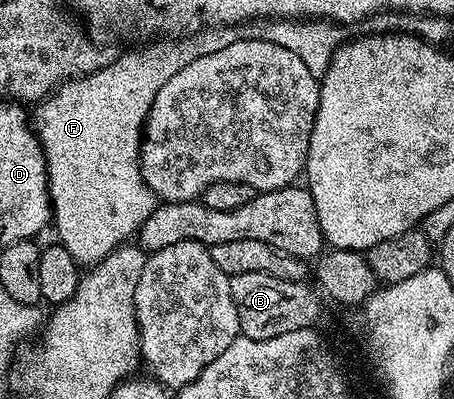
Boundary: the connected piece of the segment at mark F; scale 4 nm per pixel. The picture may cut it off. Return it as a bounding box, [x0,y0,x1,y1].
[34,25,238,265]

